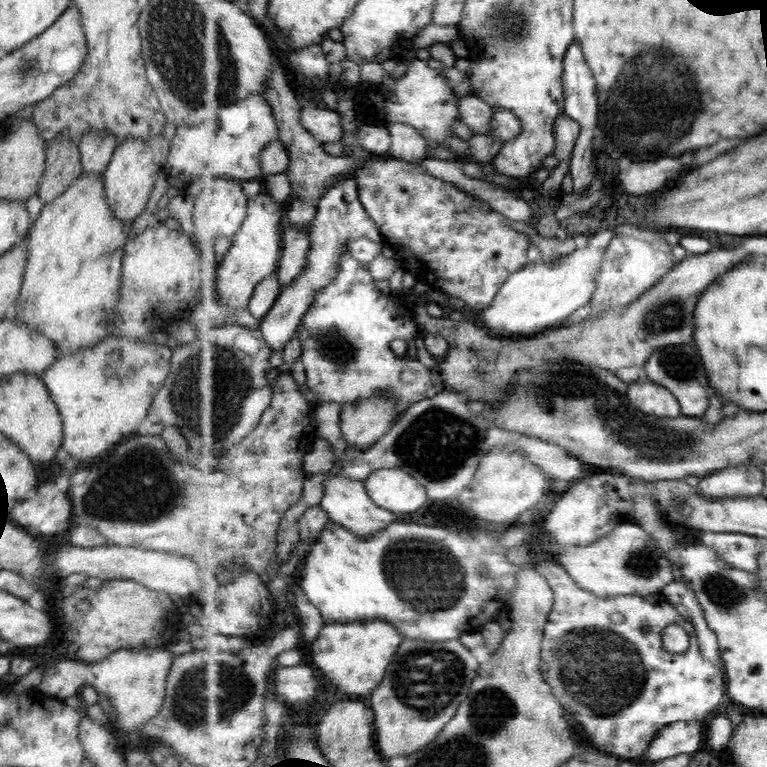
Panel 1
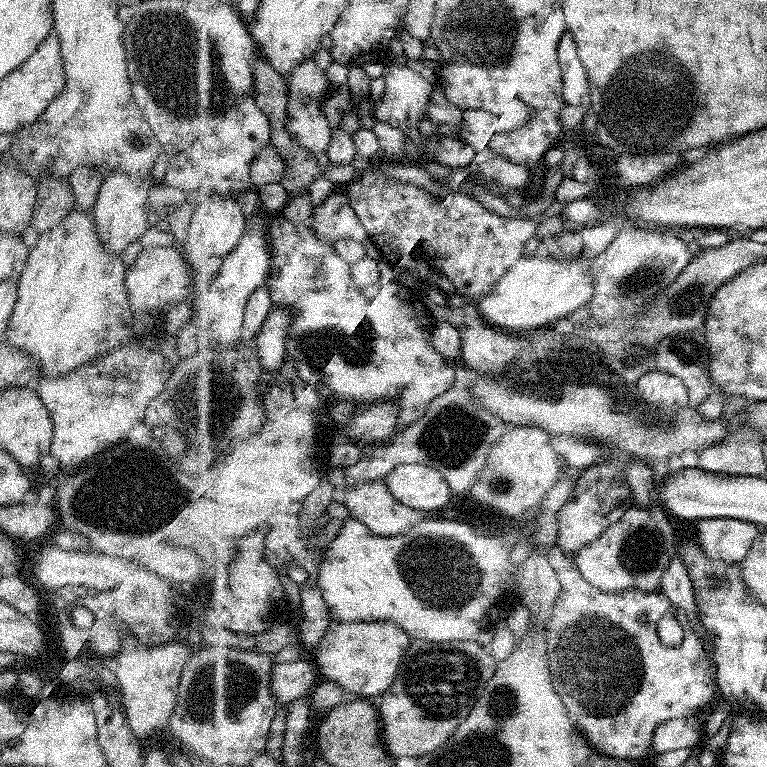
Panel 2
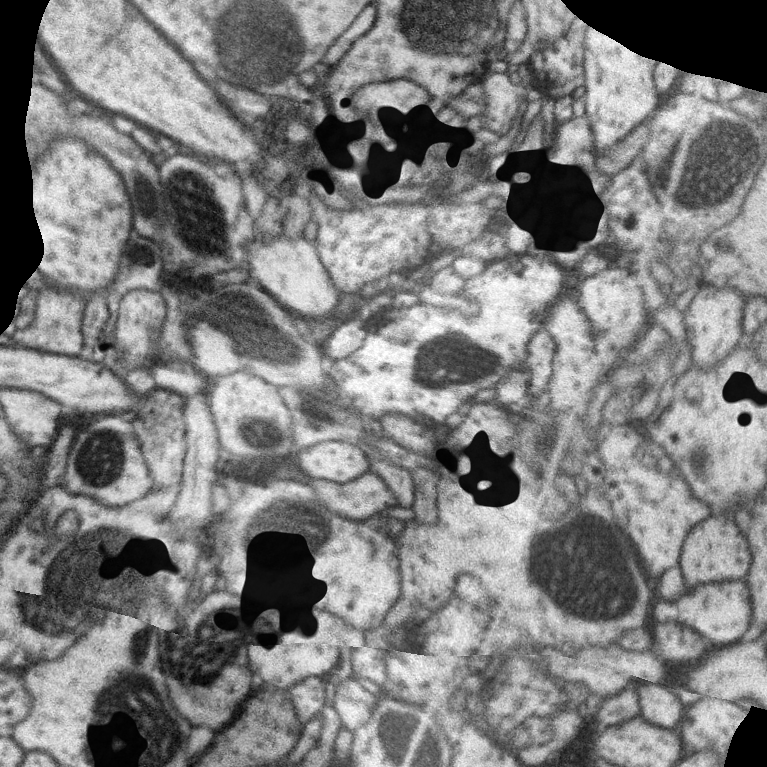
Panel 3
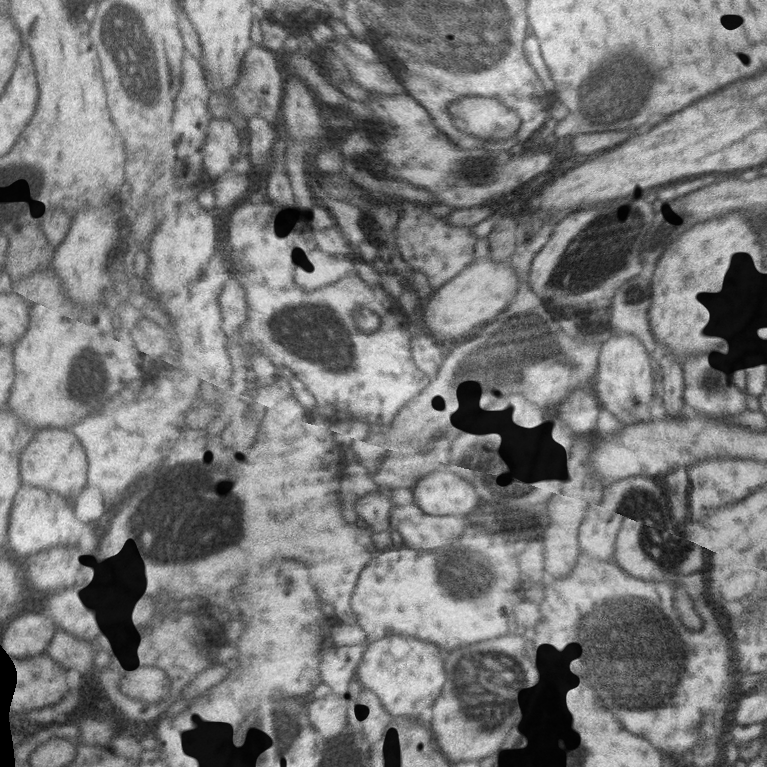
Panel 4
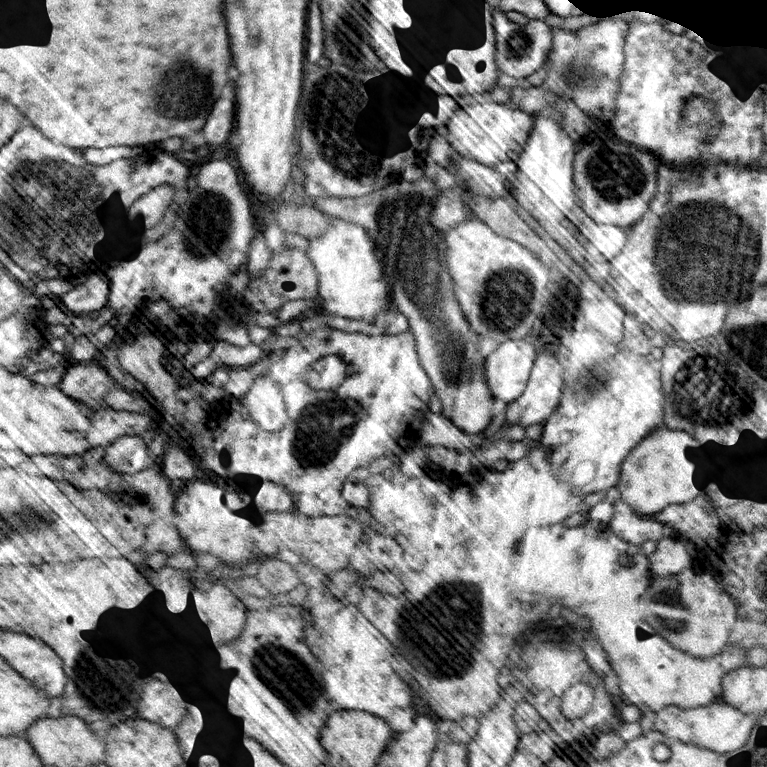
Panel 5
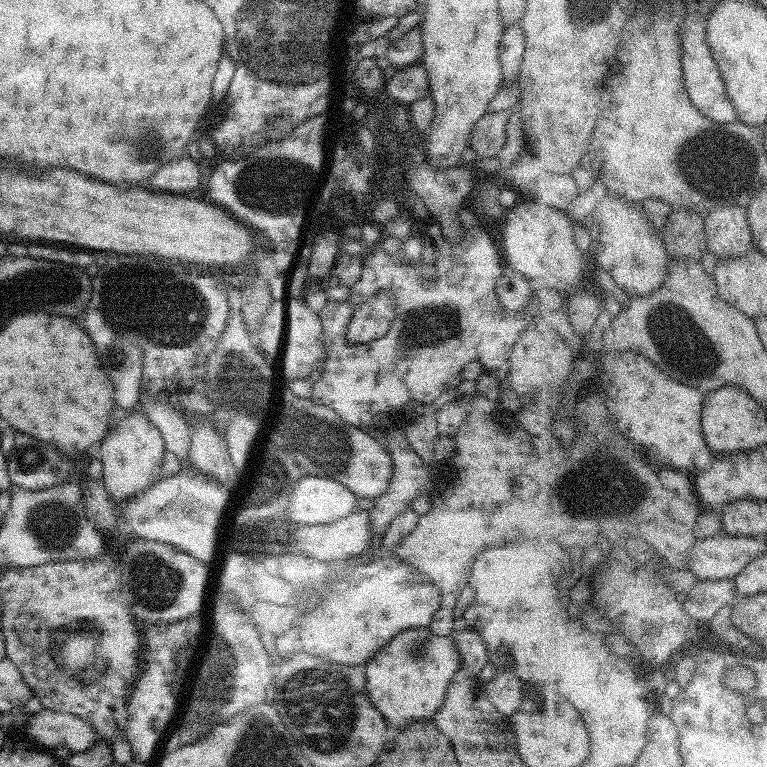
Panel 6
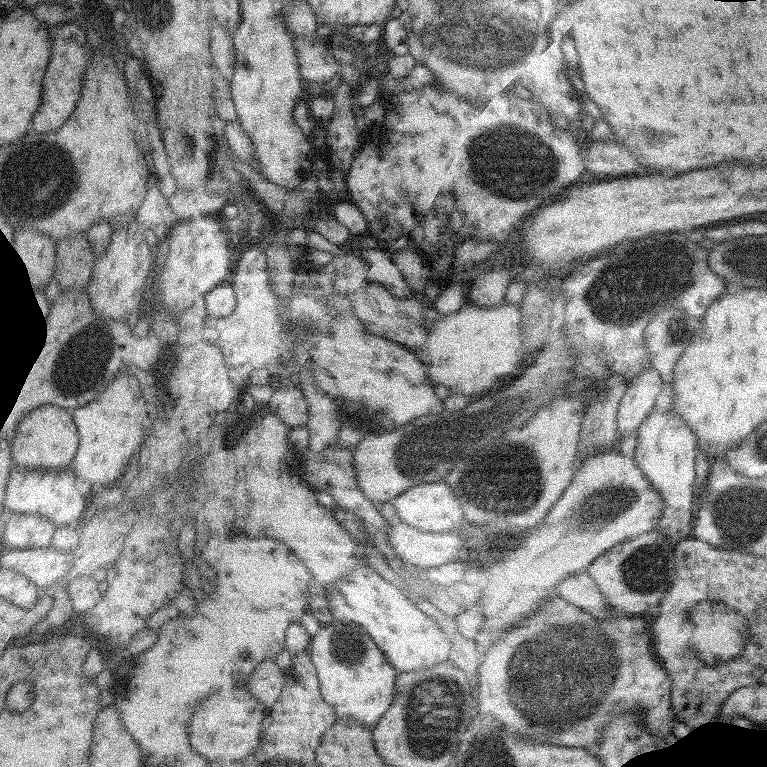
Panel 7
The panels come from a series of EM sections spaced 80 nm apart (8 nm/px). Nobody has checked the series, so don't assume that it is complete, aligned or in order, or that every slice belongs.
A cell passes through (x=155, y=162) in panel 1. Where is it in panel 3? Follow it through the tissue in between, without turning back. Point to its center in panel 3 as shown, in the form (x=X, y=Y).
(x=713, y=320)

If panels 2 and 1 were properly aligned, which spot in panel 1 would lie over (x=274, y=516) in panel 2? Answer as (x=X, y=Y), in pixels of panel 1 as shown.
(x=259, y=524)

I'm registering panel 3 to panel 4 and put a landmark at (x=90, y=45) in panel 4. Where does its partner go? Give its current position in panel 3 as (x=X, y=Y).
(x=766, y=164)

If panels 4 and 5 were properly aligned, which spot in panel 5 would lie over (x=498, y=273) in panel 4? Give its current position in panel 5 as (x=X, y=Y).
(x=326, y=226)

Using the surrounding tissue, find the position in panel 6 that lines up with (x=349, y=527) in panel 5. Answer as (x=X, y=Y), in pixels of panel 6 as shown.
(x=518, y=373)

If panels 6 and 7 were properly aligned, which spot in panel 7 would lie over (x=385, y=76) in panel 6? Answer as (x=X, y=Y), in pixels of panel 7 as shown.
(x=336, y=91)

